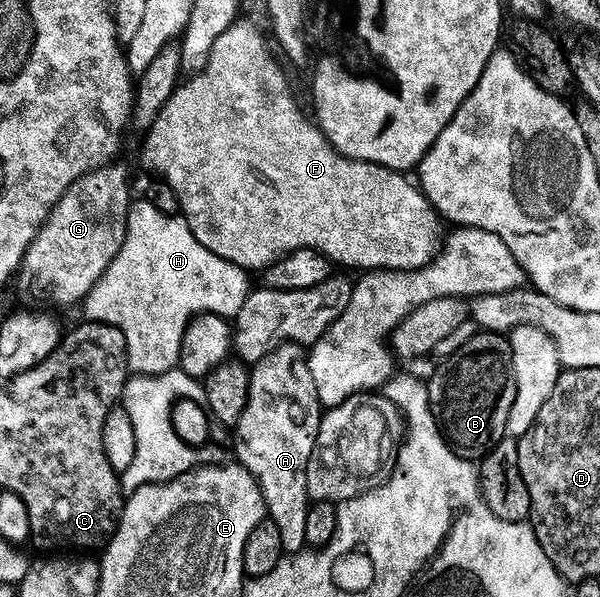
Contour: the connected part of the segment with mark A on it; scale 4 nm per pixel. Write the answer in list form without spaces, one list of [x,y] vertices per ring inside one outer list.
[[[283,342],[279,344],[276,351],[267,352],[265,356],[256,364],[253,364],[252,374],[250,376],[250,396],[248,397],[248,405],[244,409],[244,417],[240,417],[236,428],[238,440],[234,443],[234,451],[236,454],[237,462],[248,469],[248,473],[252,473],[254,483],[257,490],[262,496],[262,500],[266,502],[266,510],[269,518],[276,521],[276,529],[280,529],[280,541],[282,542],[282,550],[287,556],[293,557],[301,555],[307,550],[306,547],[306,530],[310,527],[310,507],[311,496],[308,492],[311,490],[312,484],[312,471],[310,475],[310,462],[315,462],[316,452],[318,451],[318,435],[324,430],[324,408],[318,399],[318,390],[316,389],[316,381],[312,377],[309,360],[306,356],[305,348],[297,342]]]

